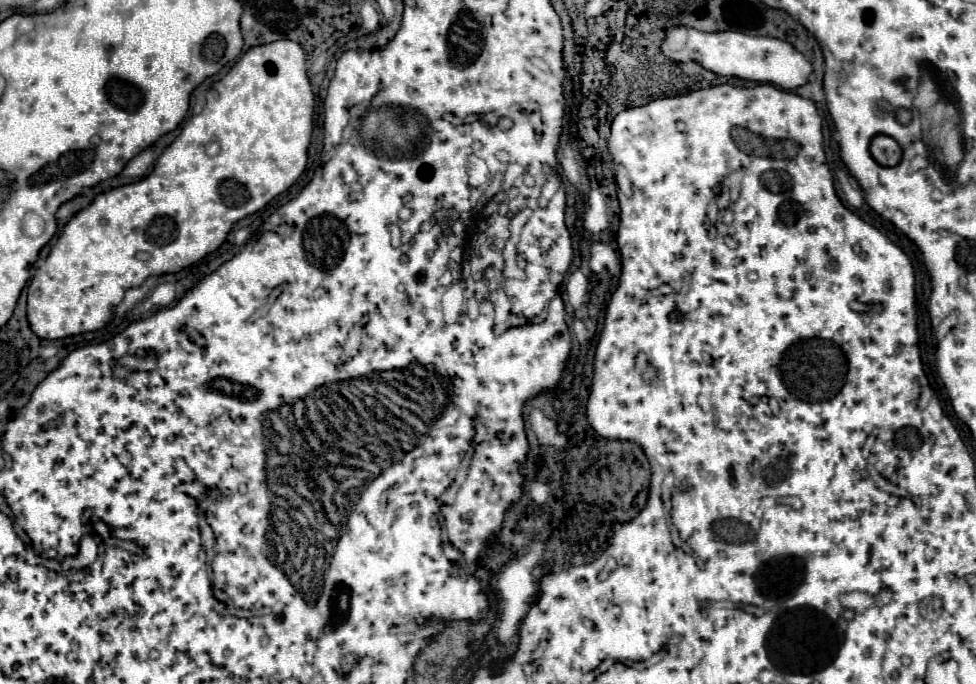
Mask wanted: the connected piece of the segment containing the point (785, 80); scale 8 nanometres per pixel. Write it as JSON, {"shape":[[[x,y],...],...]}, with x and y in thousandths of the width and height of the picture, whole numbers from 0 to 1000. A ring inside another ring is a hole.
{"shape":[[[690,39],[683,45],[683,57],[679,60],[677,72],[690,89],[714,89],[716,95],[735,110],[790,121],[800,130],[821,127],[833,107],[831,92],[810,63],[794,54],[772,54],[757,45],[718,48],[704,39]]]}

